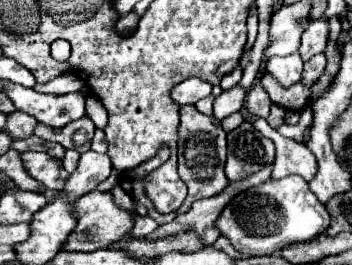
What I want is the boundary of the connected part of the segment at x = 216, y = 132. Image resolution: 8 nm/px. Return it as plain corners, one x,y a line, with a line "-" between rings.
184,105
180,109
180,127
178,127
178,173
180,179
186,181
188,187
188,197
182,203
182,207
174,213
158,213
152,211
150,217
154,217
158,223
168,223
172,221
178,213
184,213
190,209
190,205
198,199
206,199
212,197
216,193
220,193
226,185
228,179
224,175
224,163
226,163
226,131
222,129
220,121
214,117
206,117
202,113
198,113
198,109
194,105

